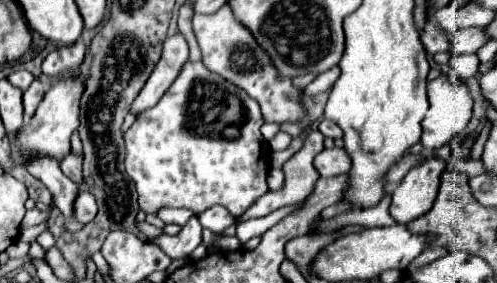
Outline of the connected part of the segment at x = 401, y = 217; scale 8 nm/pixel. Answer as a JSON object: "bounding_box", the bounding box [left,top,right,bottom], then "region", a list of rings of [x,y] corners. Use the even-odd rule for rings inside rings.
{"bounding_box":[390,156,444,224],"region":[[[432,156],[404,176],[400,186],[392,192],[390,204],[390,216],[398,224],[408,224],[432,208],[444,166],[444,160]]]}

